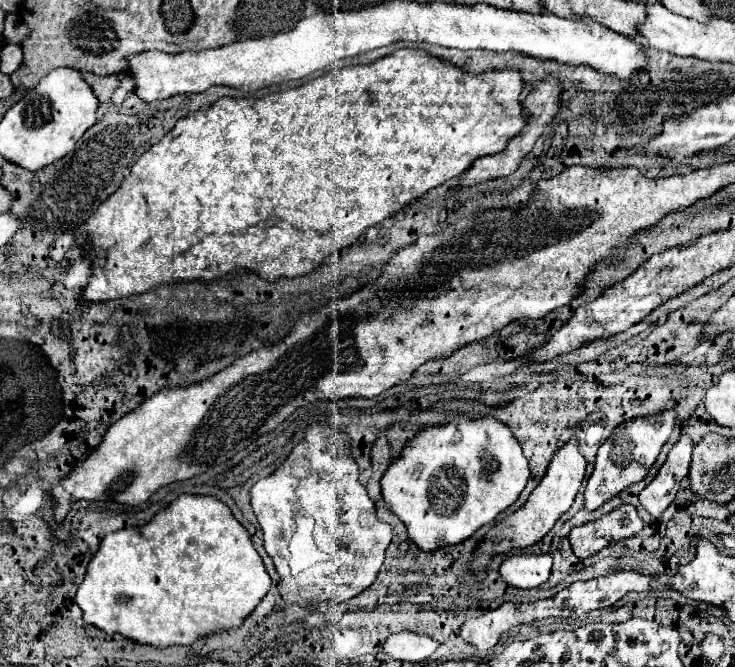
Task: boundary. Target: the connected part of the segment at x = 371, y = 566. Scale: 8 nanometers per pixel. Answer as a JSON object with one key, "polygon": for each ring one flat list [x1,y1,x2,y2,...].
{"polygon":[[314,424,306,430,306,436,300,444,296,444,296,448,292,450,292,454,286,458,286,462,274,472,270,474,268,478,262,478,258,480,254,486,252,486,252,508,254,508,254,514,256,514,256,520,262,528,262,538,264,538,264,548,268,552,268,556,272,558,274,566,276,566,276,572,280,576,280,596,290,602,290,604,298,604,298,606,304,606,304,604,316,604,316,602,346,602,354,596,358,596,362,590,366,590,378,576,378,570,384,562,384,552,390,544,390,538,392,538,392,528,390,524,386,522,380,522,376,518,376,506,374,502,368,498,366,494,366,488,360,484,358,480,358,466,356,462,350,458,350,448,348,448,348,442,340,442,344,438,340,438,340,430,332,430,330,426,326,424]]}

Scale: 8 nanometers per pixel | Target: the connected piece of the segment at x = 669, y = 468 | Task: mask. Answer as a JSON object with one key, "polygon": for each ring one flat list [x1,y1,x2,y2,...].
{"polygon":[[680,436,680,440,670,450,664,466,656,474,656,478,640,492,640,504,642,508,658,518,674,500,682,478,688,476,690,468,690,456,692,456,692,440,690,436]]}

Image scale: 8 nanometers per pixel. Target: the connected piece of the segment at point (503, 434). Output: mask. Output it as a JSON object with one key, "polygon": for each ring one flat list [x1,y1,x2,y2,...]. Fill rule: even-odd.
{"polygon":[[452,416,452,422,444,426,424,428,420,436,404,448,400,460,388,466,380,484,386,508,404,522,408,538,420,550,432,552,442,546,460,544,470,538,480,526,490,524,500,512,504,512,518,500,528,482,528,476,528,460,506,424,490,416,484,416,480,420]]}

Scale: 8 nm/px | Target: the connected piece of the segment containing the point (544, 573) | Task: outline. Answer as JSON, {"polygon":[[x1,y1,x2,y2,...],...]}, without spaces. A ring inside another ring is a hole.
{"polygon":[[538,554,538,556,510,556,500,566,500,576,514,588,530,590,538,588,550,578,552,568,552,554]]}

